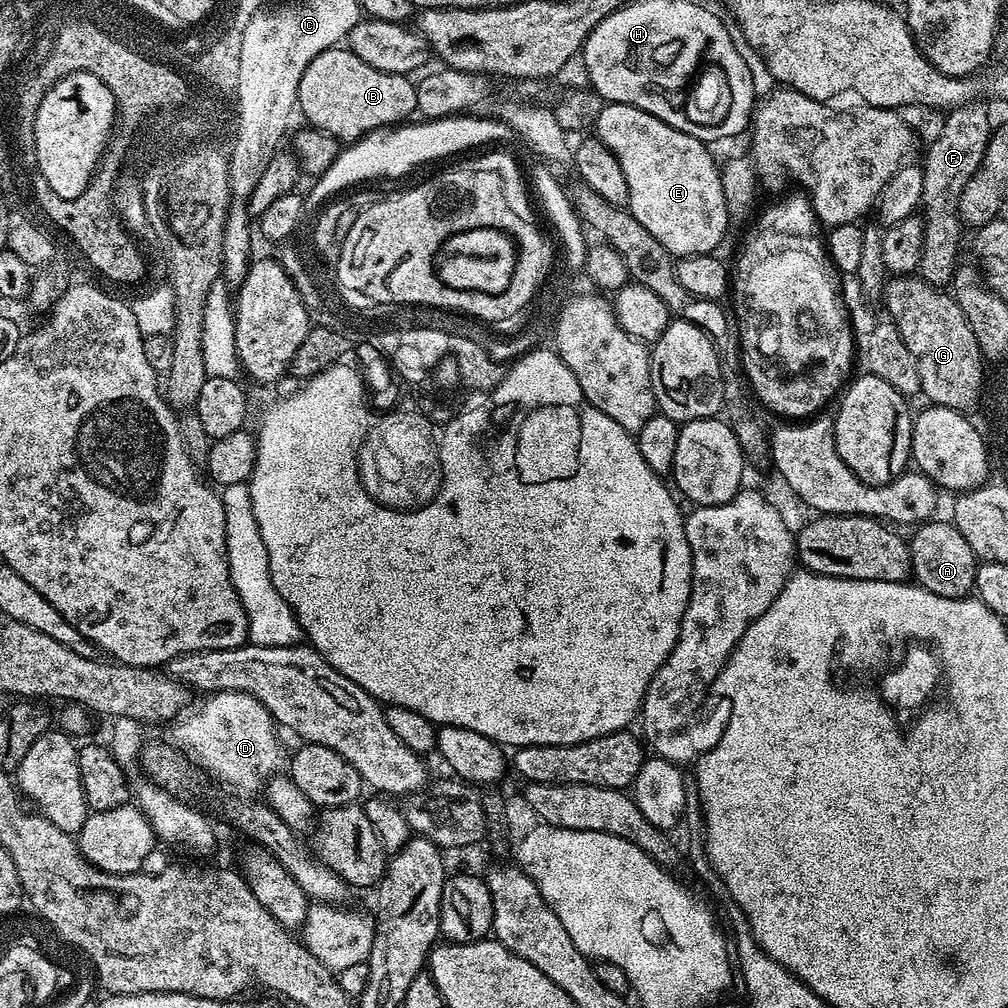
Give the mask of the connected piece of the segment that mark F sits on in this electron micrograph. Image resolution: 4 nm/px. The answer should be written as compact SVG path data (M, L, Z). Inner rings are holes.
M977 99L951 109L922 159L923 198L920 214L924 228L917 273L922 280L939 288L947 287L953 281L960 260L960 238L964 230L957 214L958 197L966 182L980 168L992 133L992 121L985 104L985 101Z

